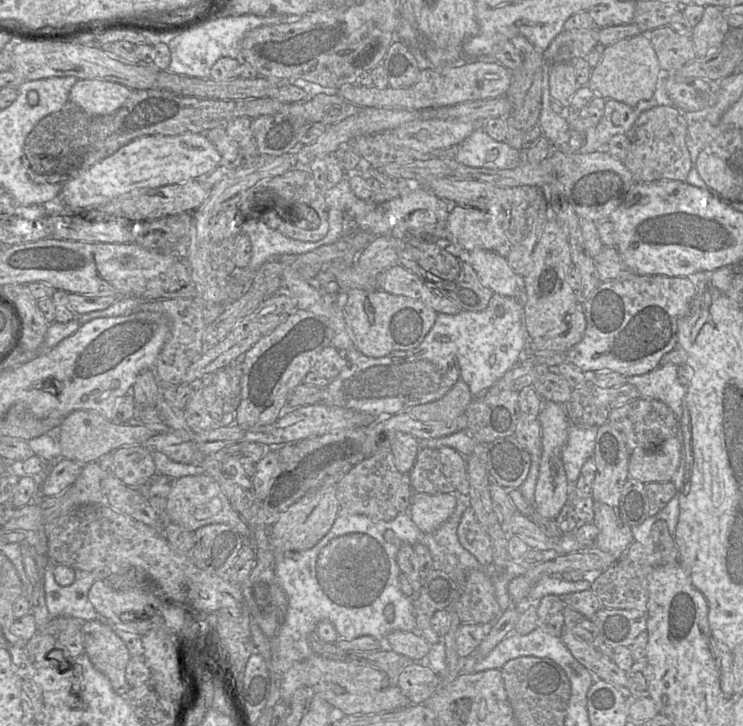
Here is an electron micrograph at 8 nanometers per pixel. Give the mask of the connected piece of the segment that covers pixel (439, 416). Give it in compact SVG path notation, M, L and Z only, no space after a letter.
M459 380L441 399L416 405L407 412L422 423L452 422L467 411L473 399L468 385Z

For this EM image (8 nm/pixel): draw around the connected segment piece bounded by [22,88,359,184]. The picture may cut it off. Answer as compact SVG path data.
M162 88L132 90L127 100L116 111L107 115L90 116L72 102L67 102L59 111L45 116L27 136L22 162L33 182L62 184L142 136L206 133L215 127L225 126L235 118L254 119L274 114L302 116L306 122L319 122L329 126L355 114L358 107L337 93L325 92L312 94L300 102L287 103L270 97L212 100L183 96Z

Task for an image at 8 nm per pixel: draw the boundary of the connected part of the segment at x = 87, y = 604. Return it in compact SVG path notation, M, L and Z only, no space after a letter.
M52 563L44 573L44 590L48 612L51 619L73 617L82 622L105 620L94 608L88 598L95 577L79 569L75 570L75 580L69 586L60 586L54 579Z

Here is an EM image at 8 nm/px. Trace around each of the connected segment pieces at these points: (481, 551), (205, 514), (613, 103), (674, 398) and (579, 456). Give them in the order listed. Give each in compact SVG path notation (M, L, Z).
M471 507L460 520L457 535L461 545L483 566L493 563L493 550L487 530L479 523Z
M207 474L173 480L172 489L167 498L167 520L194 532L204 526L227 524L246 538L246 542L252 539L251 528L231 506L220 485Z
M606 99L601 120L594 129L588 130L586 143L579 152L591 153L605 150L613 136L626 135L642 112L658 105L654 99L640 101L634 107L613 99Z
M673 364L658 366L646 374L627 377L627 381L637 388L640 398L664 402L680 422L687 387L678 379L678 368Z
M570 425L568 439L562 452L567 481L572 486L578 480L586 461L593 457L598 427Z

